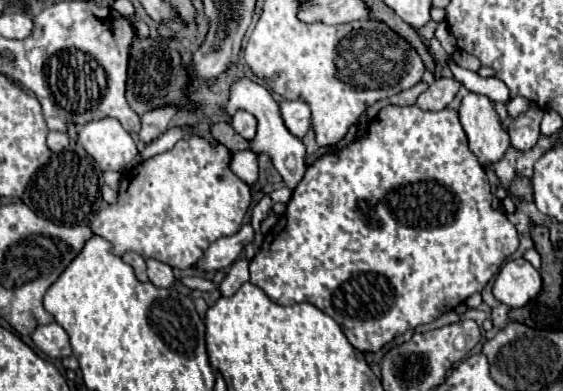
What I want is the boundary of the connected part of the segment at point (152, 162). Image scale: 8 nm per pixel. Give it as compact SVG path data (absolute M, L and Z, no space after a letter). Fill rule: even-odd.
M202 136L182 138L172 150L136 164L128 174L122 176L118 202L98 212L98 218L92 222L92 232L112 242L116 256L136 252L142 258L154 258L178 270L194 268L214 240L238 232L250 206L250 186L230 170L230 160L232 154L224 144L212 144Z

